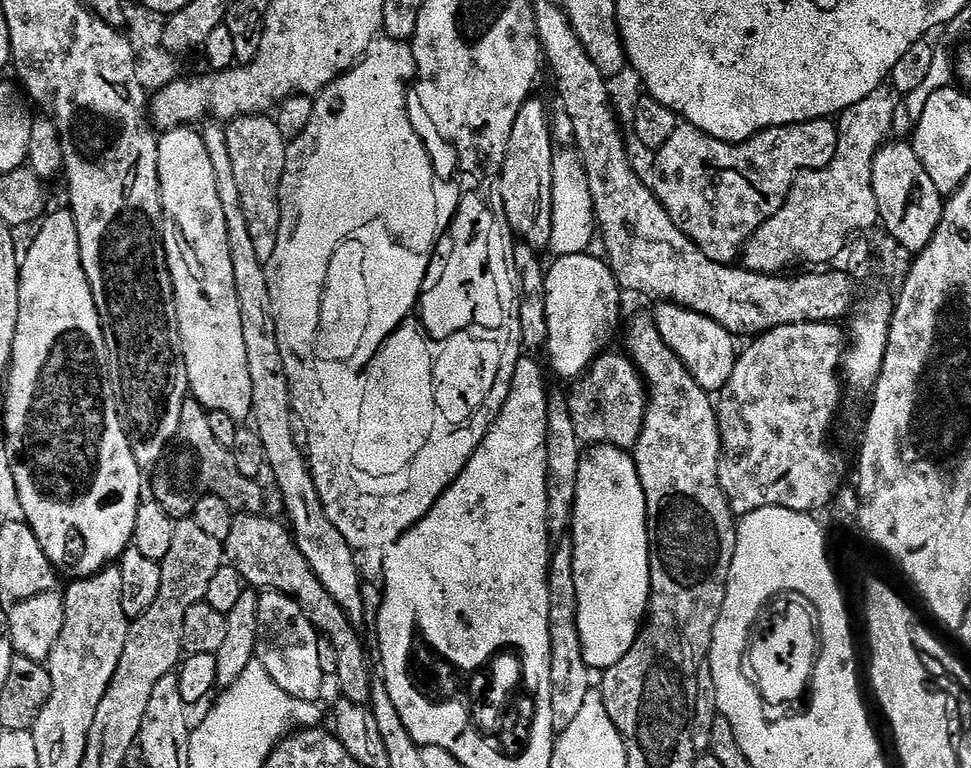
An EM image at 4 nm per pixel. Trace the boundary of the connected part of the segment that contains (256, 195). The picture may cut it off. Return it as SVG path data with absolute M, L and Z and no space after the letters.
M268 114L238 116L227 121L224 133L226 146L230 146L230 163L234 165L234 183L238 186L238 195L242 198L242 210L246 213L246 226L250 229L250 239L254 241L254 250L262 261L274 254L274 245L278 243L280 225L280 183L286 166L288 144L282 138L275 119Z

